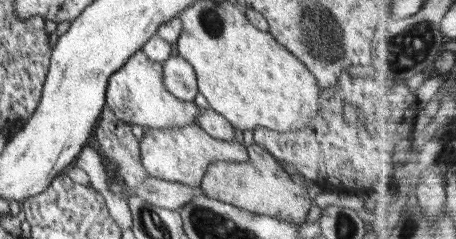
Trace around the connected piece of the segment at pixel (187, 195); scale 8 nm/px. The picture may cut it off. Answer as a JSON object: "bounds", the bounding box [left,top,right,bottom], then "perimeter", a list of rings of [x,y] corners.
{"bounds":[134,176,204,211],"perimeter":[[[147,176],[145,183],[134,190],[145,202],[178,211],[197,196],[204,195],[200,187],[191,188],[180,183],[163,181]]]}

